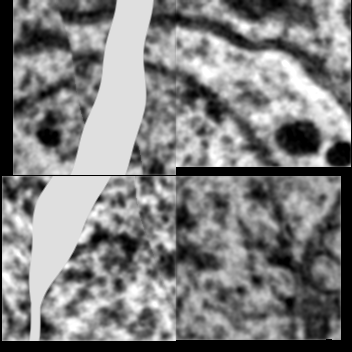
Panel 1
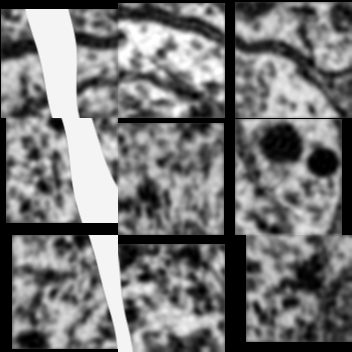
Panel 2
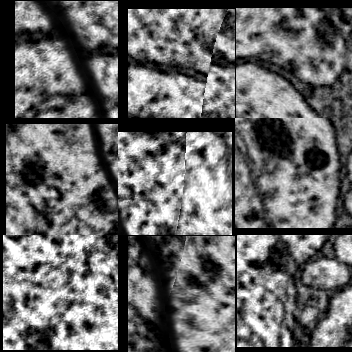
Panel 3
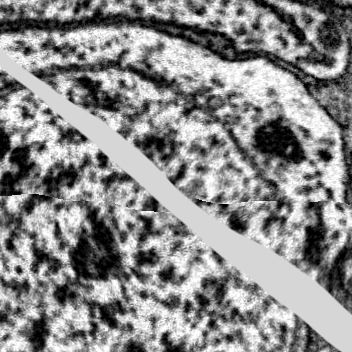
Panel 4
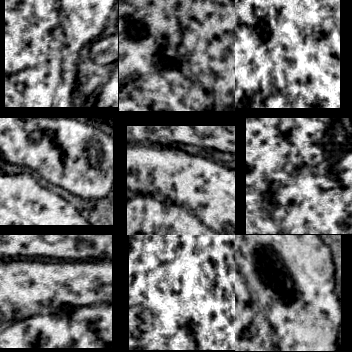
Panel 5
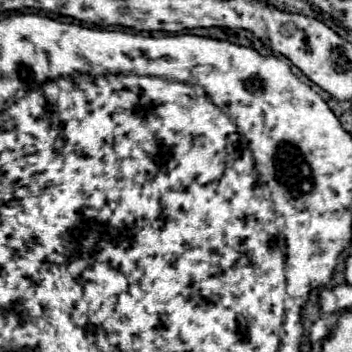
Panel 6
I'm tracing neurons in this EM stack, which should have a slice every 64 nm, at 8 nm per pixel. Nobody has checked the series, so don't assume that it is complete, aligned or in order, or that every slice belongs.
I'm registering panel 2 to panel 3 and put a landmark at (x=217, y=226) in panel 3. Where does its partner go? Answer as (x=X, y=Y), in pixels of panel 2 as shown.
(x=239, y=220)

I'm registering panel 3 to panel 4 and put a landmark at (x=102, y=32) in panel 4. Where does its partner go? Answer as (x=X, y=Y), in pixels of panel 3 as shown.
(x=108, y=66)

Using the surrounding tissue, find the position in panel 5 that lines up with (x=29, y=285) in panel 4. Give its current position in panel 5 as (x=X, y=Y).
(x=268, y=165)

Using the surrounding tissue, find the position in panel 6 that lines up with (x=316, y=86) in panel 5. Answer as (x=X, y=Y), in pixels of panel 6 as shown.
(x=210, y=213)

